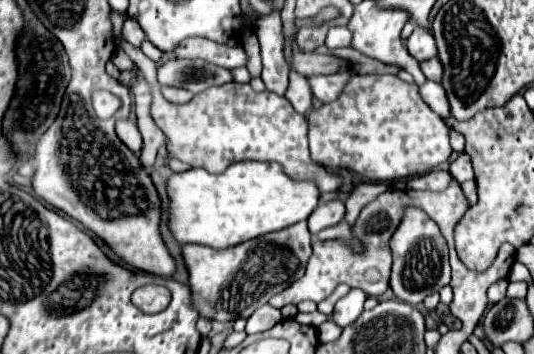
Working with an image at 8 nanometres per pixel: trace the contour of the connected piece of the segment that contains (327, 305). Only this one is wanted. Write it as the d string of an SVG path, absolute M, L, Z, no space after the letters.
M337 286L331 296L327 296L325 300L321 300L321 302L317 304L317 310L319 310L319 312L325 312L325 314L331 314L335 302L337 302L339 298L343 298L343 296L349 292L349 288L345 288L345 290L343 290L343 288L345 288L345 286L341 286L341 290L339 290L339 286Z

